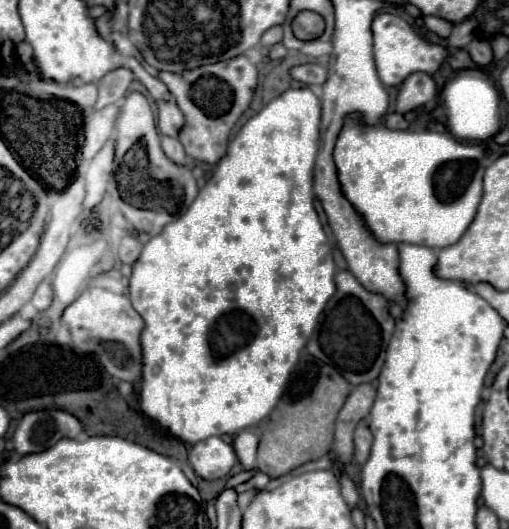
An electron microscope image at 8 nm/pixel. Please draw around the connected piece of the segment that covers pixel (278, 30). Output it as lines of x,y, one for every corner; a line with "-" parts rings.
276,25
276,27
268,29
268,31
262,35
260,45
264,45
264,47
272,47
272,45
276,45
276,43
280,43
280,41
282,41
282,27

